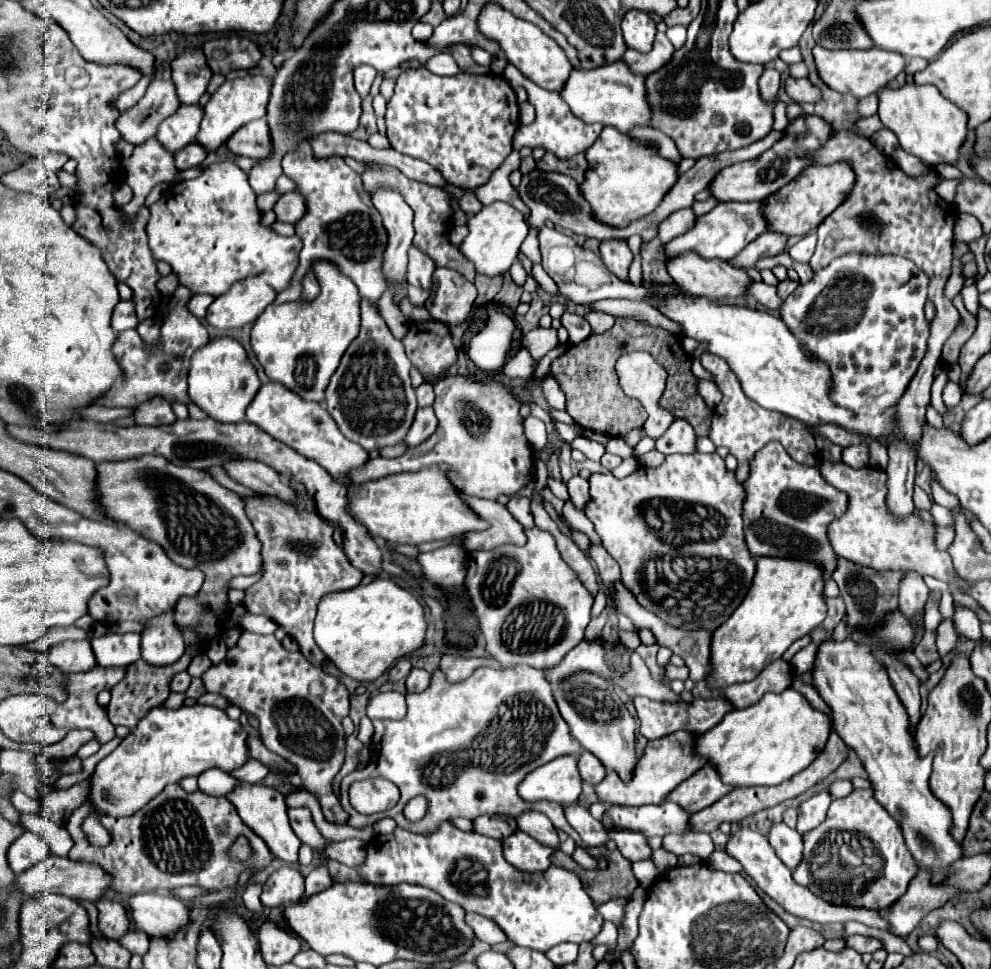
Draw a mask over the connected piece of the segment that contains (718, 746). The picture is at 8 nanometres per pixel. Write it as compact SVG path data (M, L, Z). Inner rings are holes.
M787 687L787 691L763 695L759 703L747 709L733 709L727 713L717 727L697 737L695 753L709 759L727 785L779 785L817 759L829 733L829 715L813 709L799 691Z

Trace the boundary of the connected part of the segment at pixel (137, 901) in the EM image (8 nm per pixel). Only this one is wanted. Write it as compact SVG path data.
M143 893L127 899L131 919L147 935L169 937L173 931L187 925L187 907L165 893Z

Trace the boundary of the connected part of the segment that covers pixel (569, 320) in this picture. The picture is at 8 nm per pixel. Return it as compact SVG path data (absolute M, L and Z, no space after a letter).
M565 311L560 321L567 329L572 344L580 343L590 335L590 325L583 316Z

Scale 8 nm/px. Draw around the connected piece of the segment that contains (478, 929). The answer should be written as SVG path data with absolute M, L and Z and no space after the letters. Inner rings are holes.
M467 913L465 919L467 919L467 925L475 931L475 937L479 941L485 941L489 945L505 943L507 941L507 937L503 935L503 931L491 919L485 919L485 917L477 915L477 913Z

